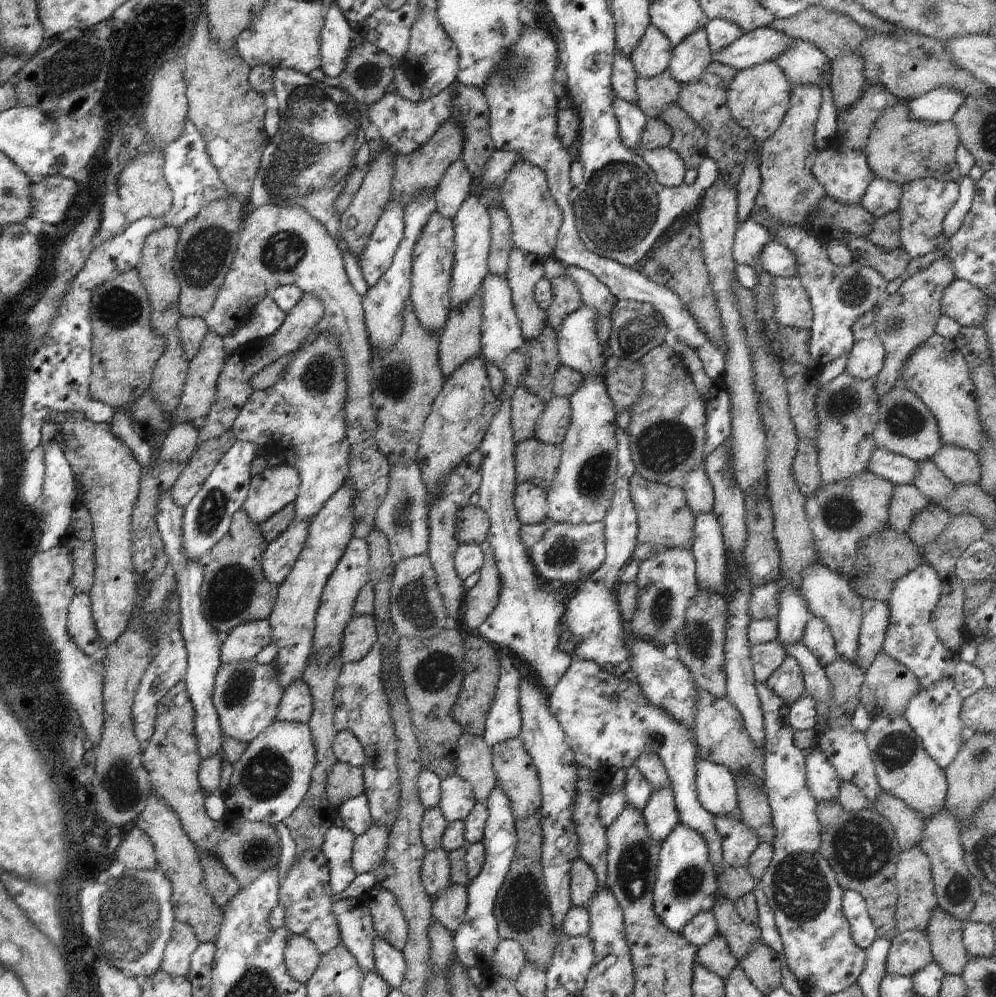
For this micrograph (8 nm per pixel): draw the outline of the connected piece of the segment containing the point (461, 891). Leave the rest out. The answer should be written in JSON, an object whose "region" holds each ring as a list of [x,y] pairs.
{"region":[[[450,884],[450,886],[432,899],[432,917],[440,921],[449,931],[456,932],[465,919],[467,887]]]}

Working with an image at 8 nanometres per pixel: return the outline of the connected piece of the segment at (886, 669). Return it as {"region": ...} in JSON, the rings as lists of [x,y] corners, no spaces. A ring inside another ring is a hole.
{"region":[[[883,650],[877,654],[877,657],[870,663],[865,670],[865,679],[862,683],[859,699],[861,704],[868,710],[871,718],[879,717],[879,721],[889,716],[902,717],[907,709],[908,703],[920,688],[920,681],[916,675],[902,663],[893,661]],[[871,710],[880,710],[880,712],[871,712]]]}

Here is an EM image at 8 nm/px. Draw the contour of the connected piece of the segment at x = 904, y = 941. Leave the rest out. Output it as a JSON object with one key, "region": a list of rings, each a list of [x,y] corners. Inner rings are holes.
{"region":[[[920,931],[898,933],[892,940],[885,964],[886,973],[913,977],[933,962],[927,936]]]}

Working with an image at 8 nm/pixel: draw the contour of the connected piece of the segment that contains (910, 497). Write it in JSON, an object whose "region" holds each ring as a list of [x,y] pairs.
{"region":[[[896,485],[889,505],[889,526],[907,534],[916,515],[929,504],[916,485]]]}

